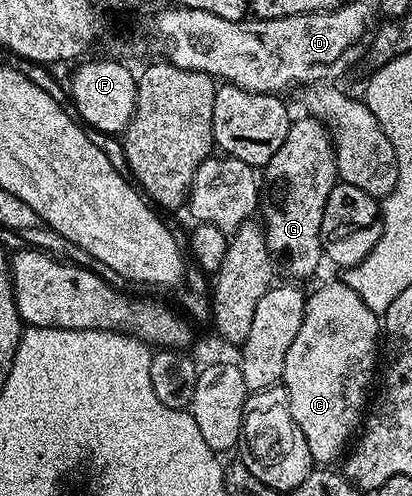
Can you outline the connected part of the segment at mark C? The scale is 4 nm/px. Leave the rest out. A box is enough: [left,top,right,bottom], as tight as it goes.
[281,279,380,467]

